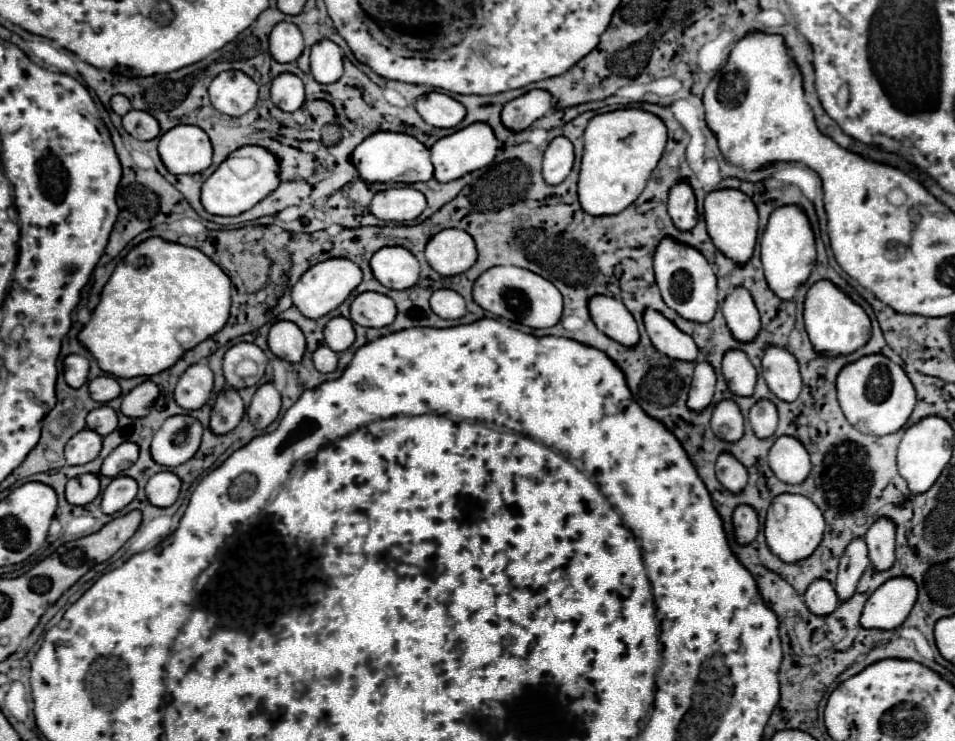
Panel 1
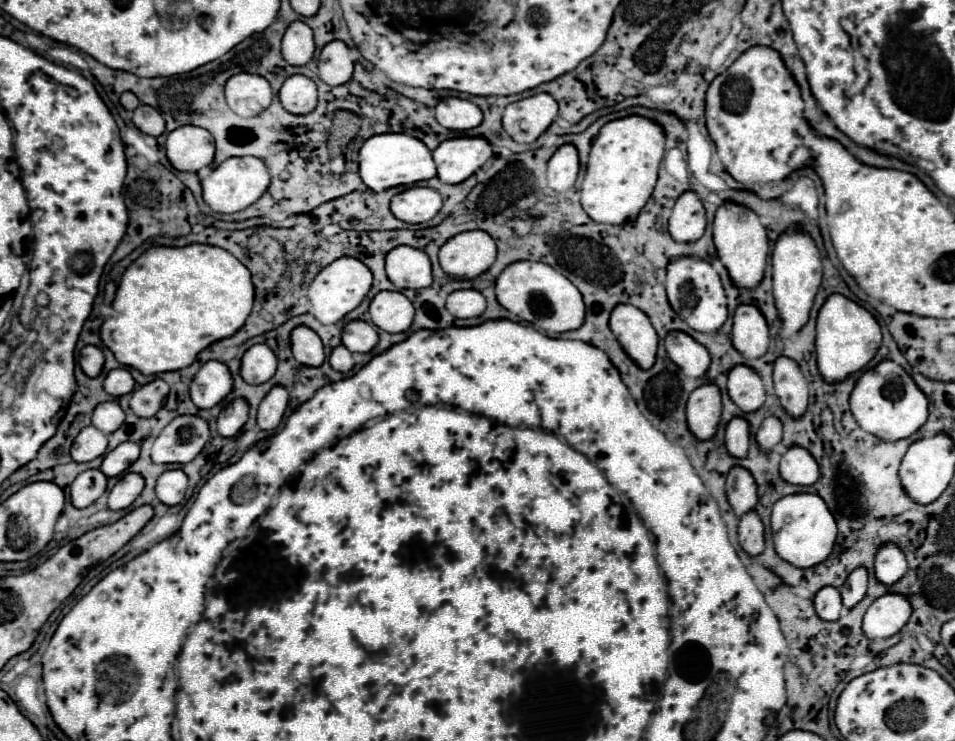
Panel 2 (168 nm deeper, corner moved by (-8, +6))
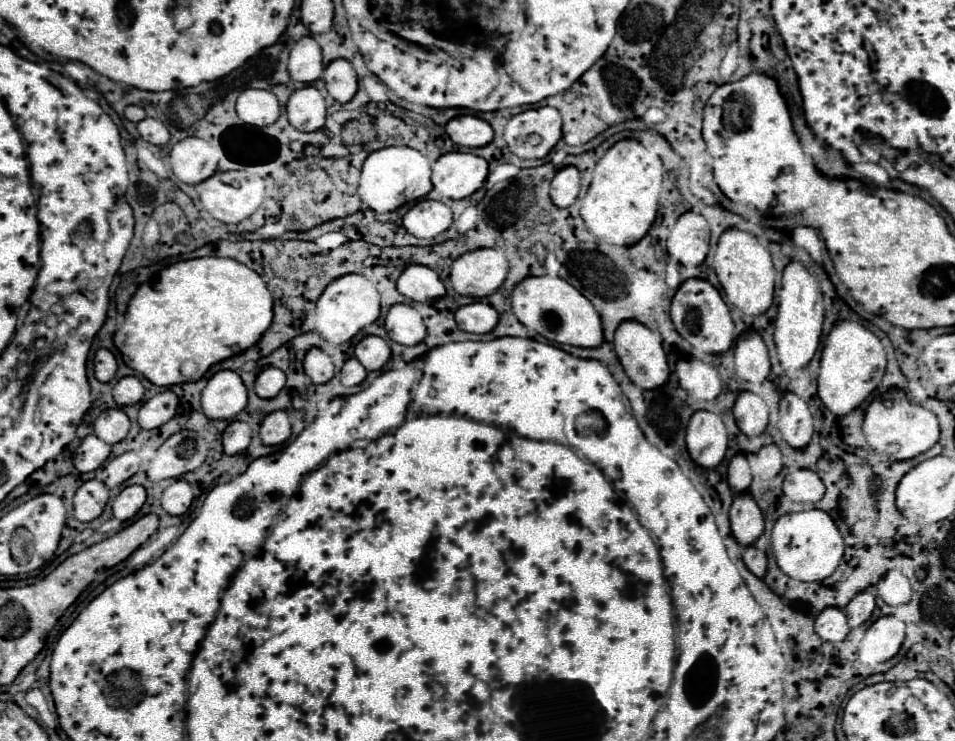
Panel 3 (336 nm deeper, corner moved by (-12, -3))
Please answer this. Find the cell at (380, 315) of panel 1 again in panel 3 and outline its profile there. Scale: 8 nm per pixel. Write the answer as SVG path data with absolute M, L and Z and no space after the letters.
M395 303L385 315L385 331L391 341L401 345L415 345L425 337L425 323L419 313L407 303Z

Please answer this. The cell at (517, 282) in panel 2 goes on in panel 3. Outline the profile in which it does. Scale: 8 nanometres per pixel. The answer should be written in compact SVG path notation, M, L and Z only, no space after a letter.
M529 275L511 291L511 311L529 329L537 331L551 343L567 343L581 347L595 347L601 343L599 315L591 301L583 297L573 285L555 275Z

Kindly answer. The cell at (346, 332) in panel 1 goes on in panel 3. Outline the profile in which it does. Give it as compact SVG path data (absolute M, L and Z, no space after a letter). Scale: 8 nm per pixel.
M367 335L355 345L355 357L365 369L381 369L391 357L391 349L383 337Z

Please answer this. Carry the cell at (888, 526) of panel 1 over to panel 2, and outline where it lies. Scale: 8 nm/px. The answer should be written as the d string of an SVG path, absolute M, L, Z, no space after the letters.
M885 544L875 556L875 576L881 584L891 586L901 580L907 572L905 554L895 544Z

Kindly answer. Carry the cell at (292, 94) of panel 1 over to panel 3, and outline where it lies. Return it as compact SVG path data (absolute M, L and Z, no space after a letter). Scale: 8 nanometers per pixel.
M313 85L293 91L285 111L289 123L301 131L315 131L325 123L325 99Z

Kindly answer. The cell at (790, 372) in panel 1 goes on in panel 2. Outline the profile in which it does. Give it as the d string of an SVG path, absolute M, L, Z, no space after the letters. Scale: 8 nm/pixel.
M785 356L777 358L775 370L773 370L773 382L775 382L775 394L781 402L781 406L791 414L793 418L799 418L807 410L807 382L801 376L801 370L797 364Z

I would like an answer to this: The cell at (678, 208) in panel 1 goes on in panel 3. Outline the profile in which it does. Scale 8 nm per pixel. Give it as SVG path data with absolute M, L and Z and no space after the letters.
M685 211L667 237L671 259L683 265L703 263L709 251L709 223L695 211Z

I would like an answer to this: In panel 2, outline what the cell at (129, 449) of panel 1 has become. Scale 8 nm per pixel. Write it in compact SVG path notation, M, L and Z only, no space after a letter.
M123 442L115 450L111 450L109 454L105 454L103 464L101 464L101 472L105 476L119 476L119 474L127 472L127 468L137 458L139 458L139 446L133 444L133 442Z

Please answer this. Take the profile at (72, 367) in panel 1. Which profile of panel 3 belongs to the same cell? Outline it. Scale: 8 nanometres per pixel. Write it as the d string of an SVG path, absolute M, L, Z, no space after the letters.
M99 349L95 353L93 369L95 369L95 379L99 379L99 381L111 381L113 375L115 375L115 371L117 371L117 361L115 361L113 353L107 351L107 349Z

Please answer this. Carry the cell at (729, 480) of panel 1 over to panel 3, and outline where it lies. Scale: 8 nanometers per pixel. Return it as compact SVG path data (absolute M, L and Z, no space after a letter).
M749 491L735 493L733 505L729 509L731 517L731 529L733 535L743 543L749 545L757 541L757 537L763 533L763 513L755 501L755 497Z

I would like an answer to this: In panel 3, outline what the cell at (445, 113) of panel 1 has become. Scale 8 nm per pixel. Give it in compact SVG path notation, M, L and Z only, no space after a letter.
M457 115L449 119L445 131L449 133L451 141L467 147L481 147L493 139L491 125L475 115Z

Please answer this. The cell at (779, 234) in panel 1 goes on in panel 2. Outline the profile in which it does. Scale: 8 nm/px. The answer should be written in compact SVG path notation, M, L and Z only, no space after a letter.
M783 234L779 236L773 254L773 296L779 312L779 320L783 324L785 336L795 336L809 320L811 306L815 302L815 294L821 284L821 256L815 242L805 234Z

